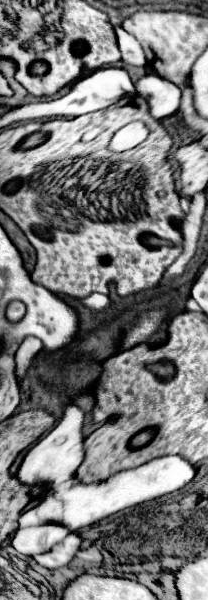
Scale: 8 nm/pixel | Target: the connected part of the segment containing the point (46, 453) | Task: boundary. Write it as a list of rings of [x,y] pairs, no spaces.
[[[67,406],[63,418],[57,422],[57,426],[53,430],[49,430],[49,434],[43,434],[33,448],[27,452],[17,478],[23,484],[43,484],[43,486],[55,486],[61,484],[65,480],[75,478],[77,468],[81,466],[81,462],[85,460],[85,436],[83,436],[83,410],[79,406]]]

